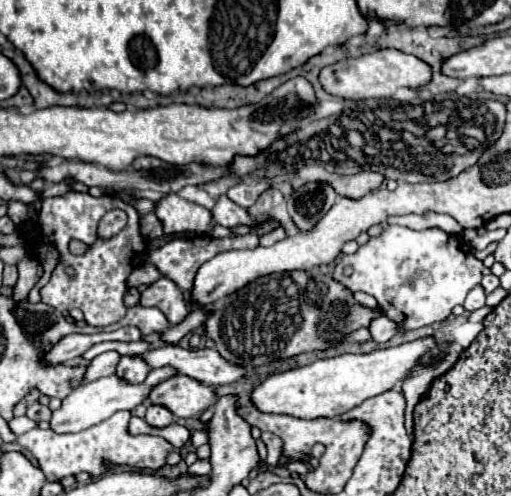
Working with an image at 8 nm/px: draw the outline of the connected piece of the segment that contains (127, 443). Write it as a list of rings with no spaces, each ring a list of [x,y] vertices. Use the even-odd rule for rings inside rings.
[[[116,411],[112,417],[108,417],[104,423],[98,423],[90,429],[84,429],[80,433],[54,433],[52,429],[32,429],[24,435],[16,437],[16,443],[24,449],[28,449],[36,461],[40,463],[40,469],[48,479],[64,479],[70,475],[76,475],[80,471],[88,471],[90,475],[102,475],[108,469],[102,465],[102,459],[108,459],[116,465],[128,465],[136,469],[150,469],[156,471],[166,463],[166,455],[174,451],[174,447],[162,439],[152,435],[130,435],[128,433],[128,421],[130,411]]]

